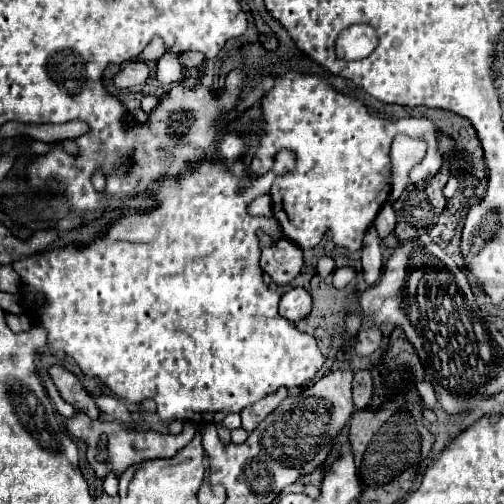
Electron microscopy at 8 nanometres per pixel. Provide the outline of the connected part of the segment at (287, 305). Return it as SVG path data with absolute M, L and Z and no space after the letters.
M296 287L296 289L290 289L288 293L282 295L282 301L280 301L280 315L292 323L304 319L308 313L310 313L310 307L312 307L312 297L308 291Z

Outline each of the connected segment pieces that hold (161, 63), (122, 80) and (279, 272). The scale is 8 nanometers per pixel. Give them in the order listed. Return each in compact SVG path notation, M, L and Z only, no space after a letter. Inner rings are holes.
M166 53L164 57L158 59L158 67L156 67L156 81L160 85L174 85L174 83L182 83L188 79L188 71L180 65L178 55L174 53Z
M130 61L124 65L124 69L120 69L112 81L118 89L126 89L126 87L132 87L132 85L140 85L148 79L150 71L148 71L148 65L144 61Z
M282 237L276 245L264 247L260 255L260 267L272 277L276 285L288 285L302 269L302 249Z

